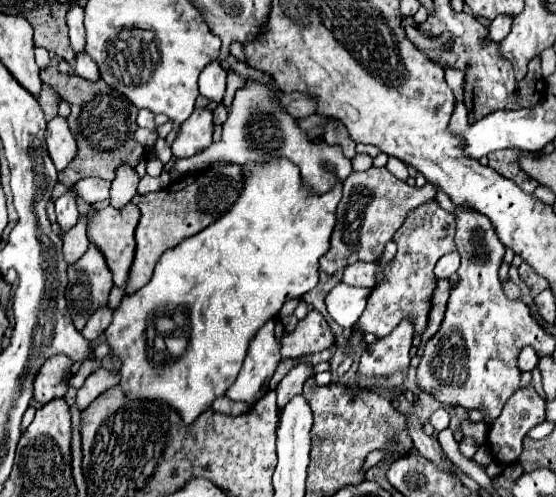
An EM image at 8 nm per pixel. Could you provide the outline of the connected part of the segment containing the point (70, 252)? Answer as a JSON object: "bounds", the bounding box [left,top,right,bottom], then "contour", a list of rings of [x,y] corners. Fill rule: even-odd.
{"bounds":[62,215,88,263],"contour":[[[86,215],[78,217],[78,223],[62,235],[64,241],[64,259],[68,263],[76,263],[84,251],[88,249],[88,237],[86,237]]]}

